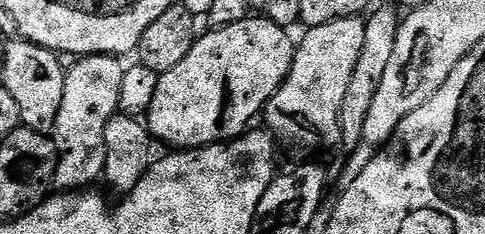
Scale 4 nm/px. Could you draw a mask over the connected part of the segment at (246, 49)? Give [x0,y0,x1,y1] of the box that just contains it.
[144,18,295,150]

